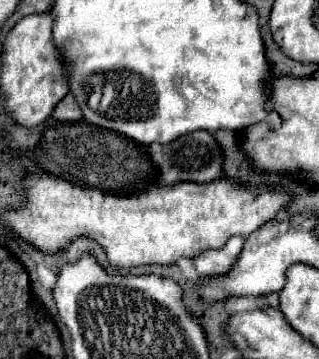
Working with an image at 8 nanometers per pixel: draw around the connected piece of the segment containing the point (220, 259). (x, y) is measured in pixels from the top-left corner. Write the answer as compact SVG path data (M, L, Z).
M236 236L236 238L230 238L226 242L226 246L218 252L202 252L198 258L194 258L194 266L198 270L198 278L218 278L218 276L226 276L234 262L238 262L238 256L244 248L244 238Z

